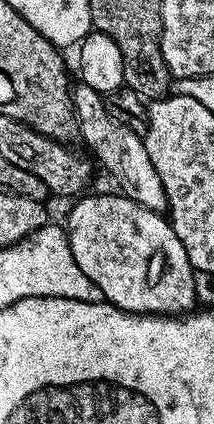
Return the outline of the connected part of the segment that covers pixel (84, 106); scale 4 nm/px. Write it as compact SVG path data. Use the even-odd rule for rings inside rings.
M76 83L71 101L75 104L75 117L79 119L79 136L87 143L86 151L94 157L97 164L99 159L100 166L115 179L115 184L119 187L116 189L149 210L166 213L168 206L165 186L161 182L161 174L153 170L153 158L149 158L149 150L145 150L143 136L129 130L129 126L121 126L121 122L109 115L109 110L105 110L104 93L93 90L93 86Z

